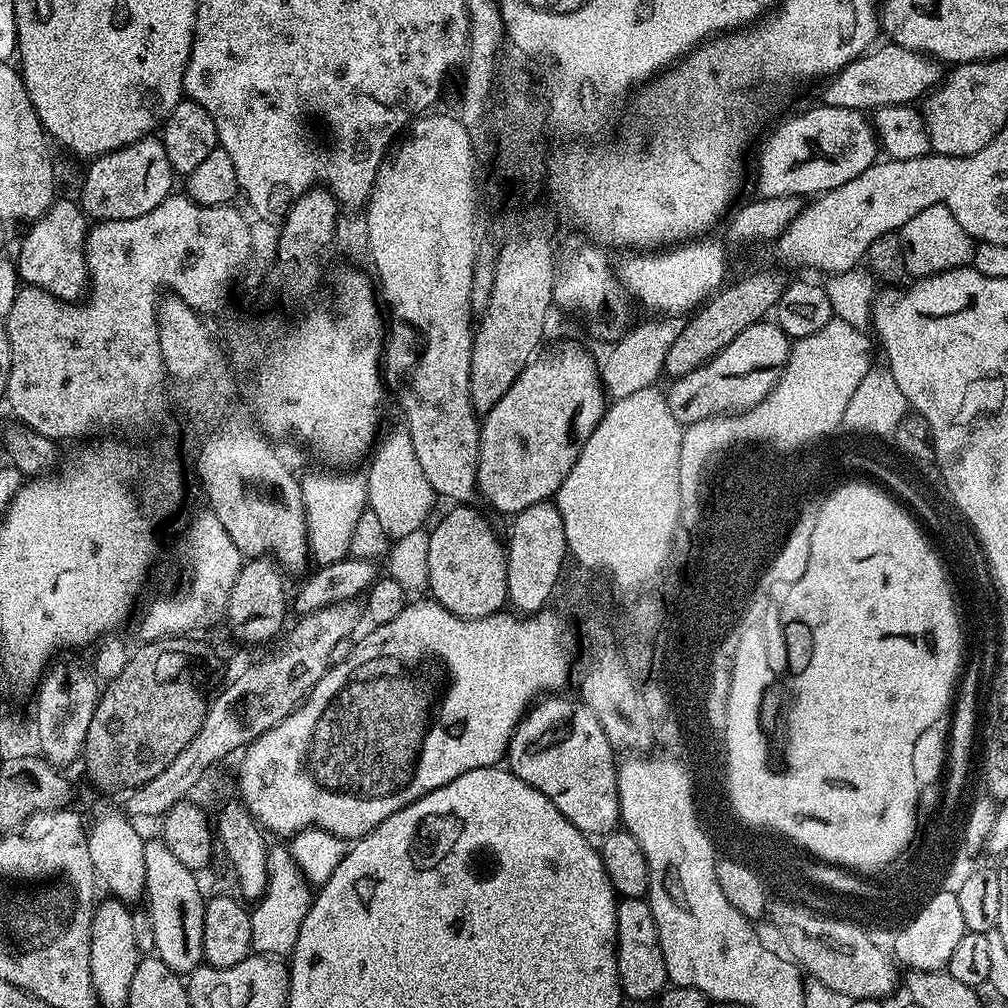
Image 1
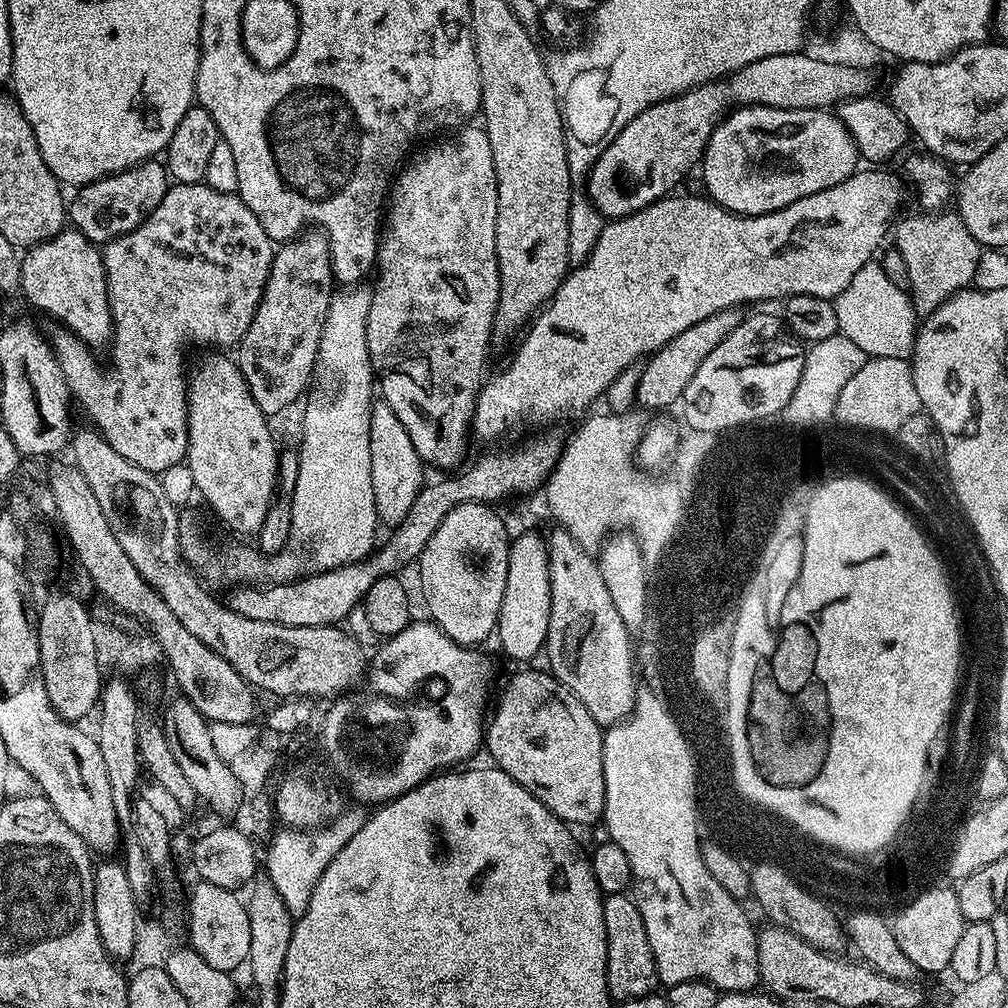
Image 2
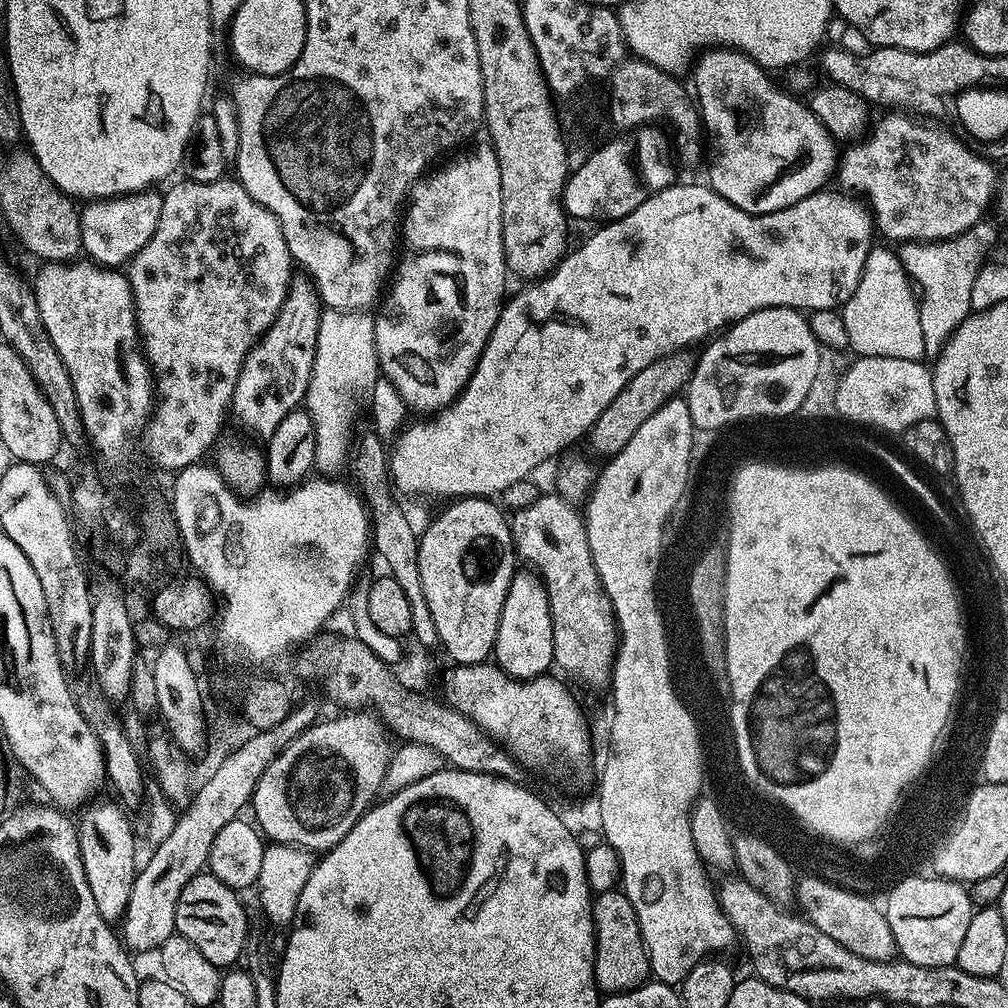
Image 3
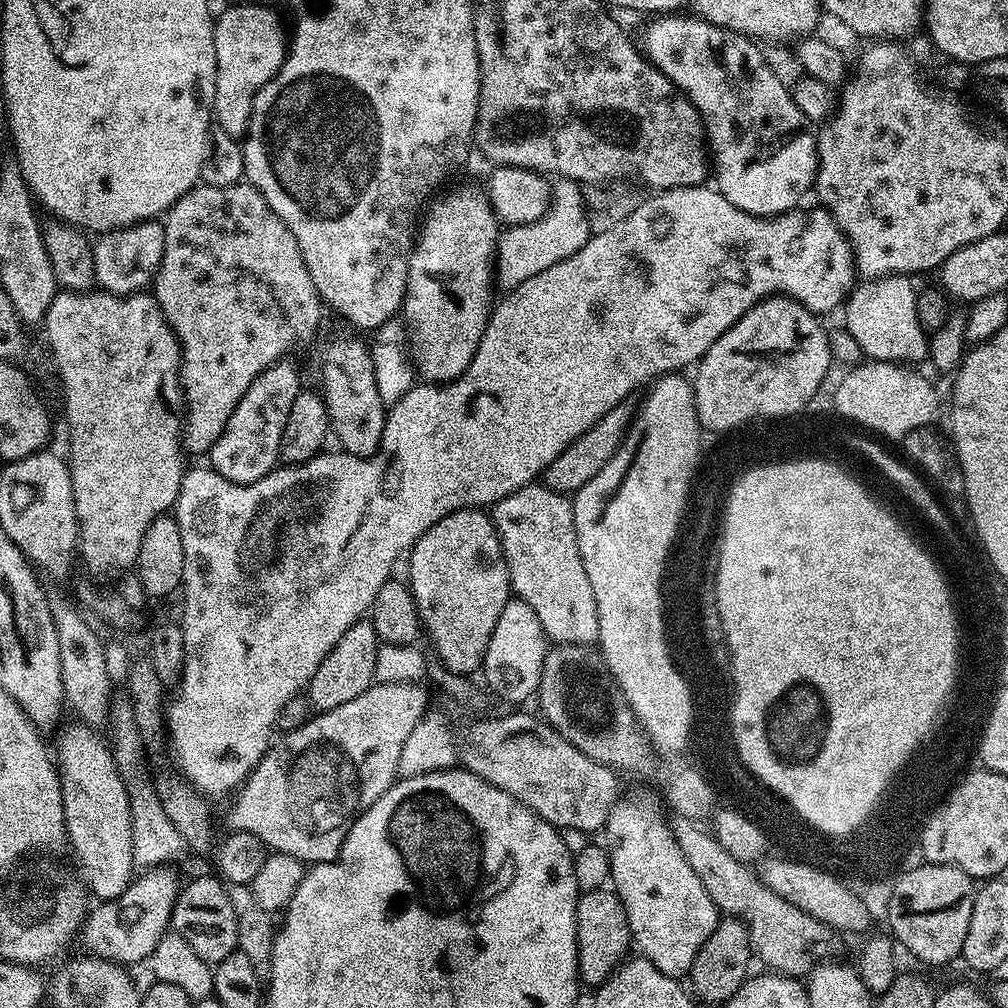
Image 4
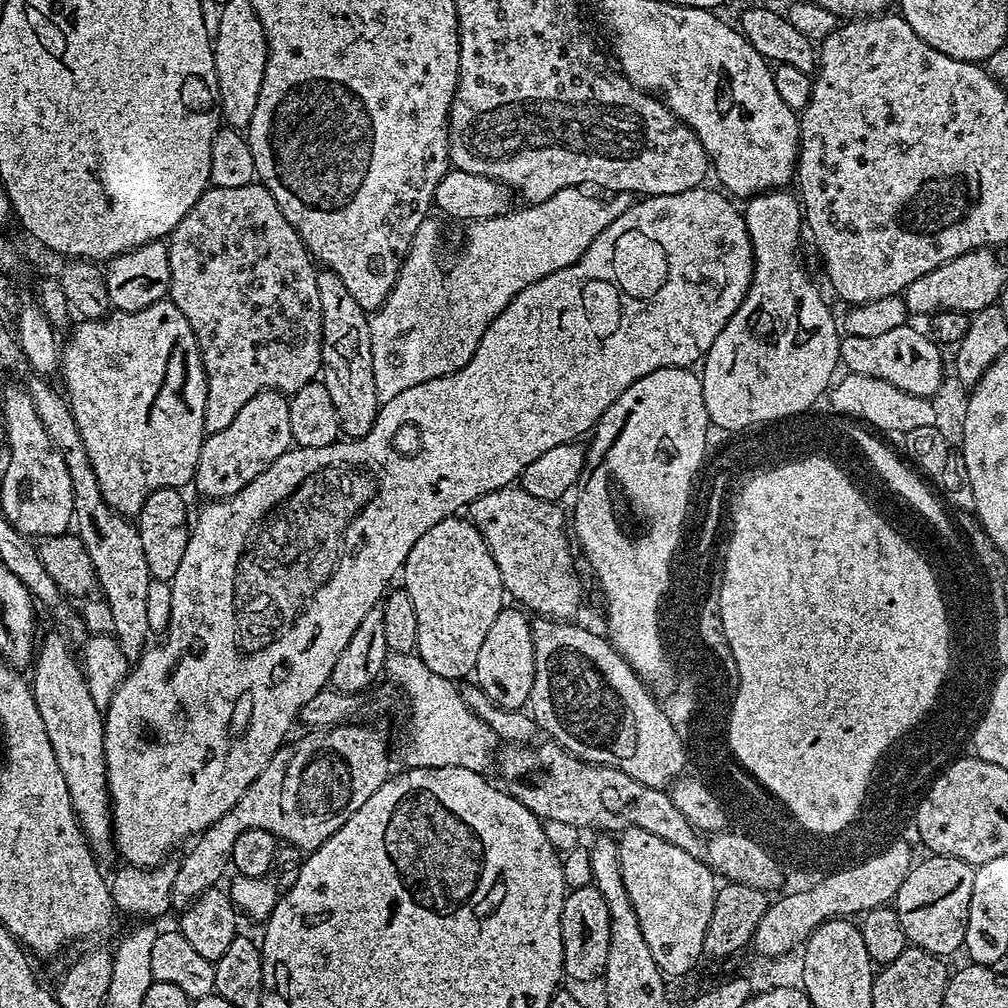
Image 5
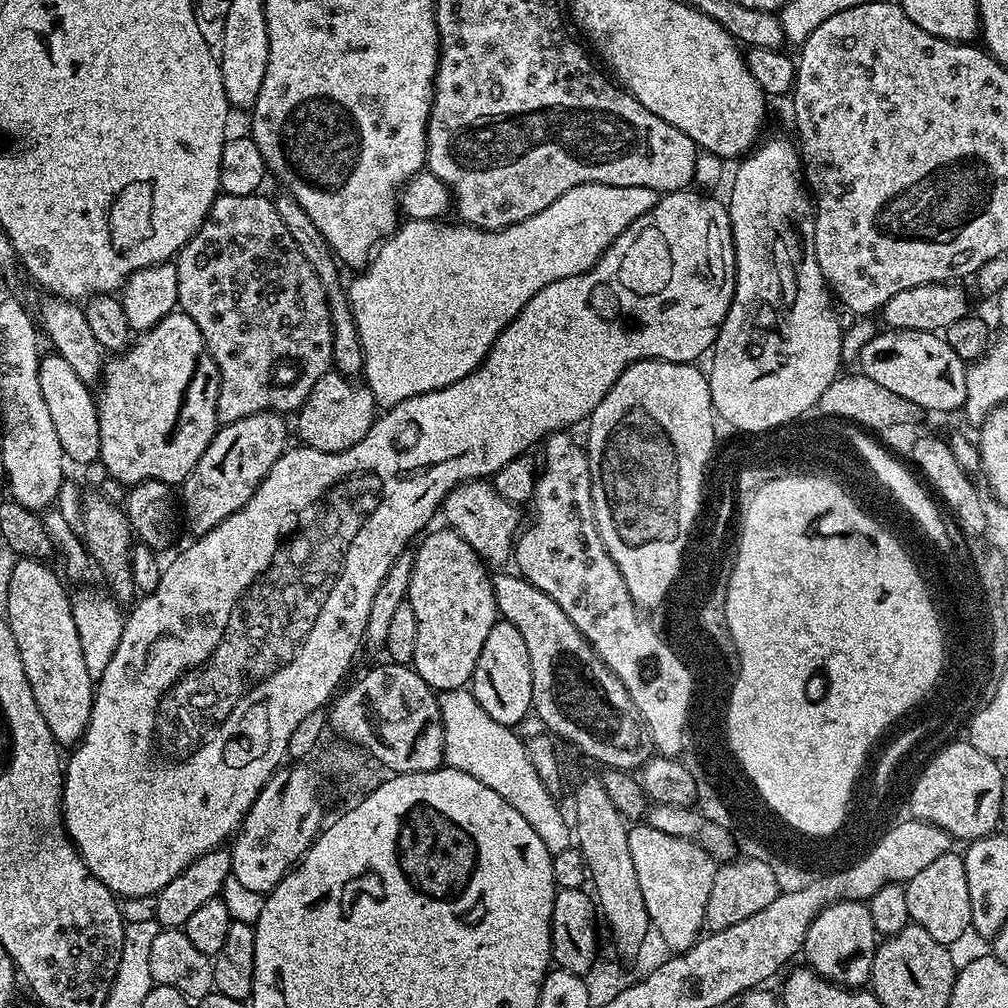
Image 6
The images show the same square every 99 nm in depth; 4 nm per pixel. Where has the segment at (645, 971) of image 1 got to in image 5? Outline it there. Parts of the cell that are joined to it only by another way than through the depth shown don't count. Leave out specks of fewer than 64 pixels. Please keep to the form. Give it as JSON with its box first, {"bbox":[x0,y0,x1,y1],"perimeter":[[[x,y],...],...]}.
{"bbox":[562,884,610,981],"perimeter":[[[595,884],[582,886],[569,891],[562,906],[562,958],[564,959],[564,975],[569,981],[598,979],[606,970],[606,958],[610,958],[610,906],[606,906],[606,898],[596,889]]]}

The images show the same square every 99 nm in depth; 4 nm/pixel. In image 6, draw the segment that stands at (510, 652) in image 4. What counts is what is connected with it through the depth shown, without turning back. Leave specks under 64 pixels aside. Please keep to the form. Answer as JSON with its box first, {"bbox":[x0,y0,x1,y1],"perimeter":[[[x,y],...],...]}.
{"bbox":[470,619,533,726],"perimeter":[[[497,619],[490,634],[486,634],[482,654],[478,654],[478,662],[474,666],[470,690],[478,706],[482,706],[482,710],[486,710],[494,722],[516,726],[527,712],[529,715],[533,711],[532,671],[530,654],[526,654],[526,638],[518,634],[518,629],[509,620]]]}

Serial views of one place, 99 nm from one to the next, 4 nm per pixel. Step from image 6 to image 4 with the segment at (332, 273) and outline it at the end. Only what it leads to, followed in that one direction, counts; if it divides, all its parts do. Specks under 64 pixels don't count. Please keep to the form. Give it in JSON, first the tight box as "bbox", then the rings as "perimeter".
{"bbox":[321,329,387,456],"perimeter":[[[349,329],[338,331],[327,344],[322,356],[322,386],[321,393],[327,406],[329,425],[333,437],[338,438],[339,447],[351,456],[375,456],[380,448],[382,434],[385,430],[387,407],[378,393],[377,378],[374,376],[374,366],[369,345]]]}

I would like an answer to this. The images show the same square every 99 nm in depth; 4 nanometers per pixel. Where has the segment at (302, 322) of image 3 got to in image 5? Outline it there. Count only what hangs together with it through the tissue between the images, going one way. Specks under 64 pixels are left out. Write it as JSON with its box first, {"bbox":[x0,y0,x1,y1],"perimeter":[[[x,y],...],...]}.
{"bbox":[194,390,293,501],"perimeter":[[[265,390],[254,394],[242,410],[226,426],[226,430],[218,430],[205,435],[204,445],[198,458],[198,466],[194,477],[194,488],[209,501],[225,500],[228,496],[238,494],[258,474],[262,474],[283,452],[293,447],[290,434],[289,397],[279,390]]]}

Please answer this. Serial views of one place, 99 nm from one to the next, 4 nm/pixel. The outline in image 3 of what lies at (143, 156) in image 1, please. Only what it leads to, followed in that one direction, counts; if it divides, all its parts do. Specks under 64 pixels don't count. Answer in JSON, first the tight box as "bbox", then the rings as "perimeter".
{"bbox":[79,190,164,270],"perimeter":[[[156,190],[114,196],[111,200],[93,200],[79,209],[82,252],[91,263],[107,270],[116,270],[134,259],[138,250],[150,242],[162,214],[164,197]]]}

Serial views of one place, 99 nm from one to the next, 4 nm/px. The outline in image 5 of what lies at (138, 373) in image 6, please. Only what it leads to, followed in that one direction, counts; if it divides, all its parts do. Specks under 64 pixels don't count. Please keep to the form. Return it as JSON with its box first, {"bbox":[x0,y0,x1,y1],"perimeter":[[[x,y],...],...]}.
{"bbox":[59,298,208,518],"perimeter":[[[165,298],[146,306],[146,310],[133,312],[117,312],[104,317],[103,320],[80,320],[73,330],[72,337],[62,344],[59,371],[64,372],[64,388],[68,407],[72,409],[72,417],[78,426],[78,434],[82,434],[82,442],[86,446],[86,454],[90,458],[90,466],[94,466],[94,475],[98,478],[98,486],[102,486],[102,498],[106,498],[114,511],[129,518],[136,518],[142,510],[146,498],[163,488],[186,489],[193,483],[200,451],[204,445],[204,412],[208,408],[208,379],[204,363],[200,357],[200,347],[196,341],[194,330],[190,330],[190,322],[186,322],[186,314],[174,306],[170,298]]]}

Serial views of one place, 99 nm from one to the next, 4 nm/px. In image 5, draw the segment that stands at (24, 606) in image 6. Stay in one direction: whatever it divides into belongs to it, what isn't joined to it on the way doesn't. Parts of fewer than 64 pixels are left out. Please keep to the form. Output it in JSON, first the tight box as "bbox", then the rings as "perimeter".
{"bbox":[30,631,114,858],"perimeter":[[[59,631],[48,632],[45,636],[43,633],[30,668],[30,683],[54,758],[58,758],[58,770],[62,770],[62,778],[66,778],[66,790],[70,790],[76,821],[80,823],[92,851],[97,857],[104,858],[114,852],[112,799],[108,796],[108,771],[104,757],[104,712],[95,706],[81,661],[72,649],[68,637]]]}

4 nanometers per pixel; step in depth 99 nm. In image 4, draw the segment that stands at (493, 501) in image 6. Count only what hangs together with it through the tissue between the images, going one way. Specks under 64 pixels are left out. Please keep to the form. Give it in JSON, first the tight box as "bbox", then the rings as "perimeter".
{"bbox":[490,482,600,645],"perimeter":[[[533,482],[522,486],[514,494],[510,494],[506,498],[502,498],[497,504],[491,505],[490,515],[492,524],[496,527],[496,532],[500,536],[502,542],[502,550],[506,558],[506,566],[508,567],[508,583],[511,591],[515,593],[519,599],[525,600],[530,606],[530,610],[534,610],[534,614],[538,614],[538,622],[542,622],[542,630],[545,636],[553,645],[557,644],[587,644],[595,645],[600,639],[600,623],[598,622],[598,606],[594,602],[594,590],[590,590],[590,578],[586,578],[586,566],[582,566],[582,554],[578,550],[578,538],[574,530],[574,514],[572,513],[572,502],[567,495],[555,492],[553,488],[548,487],[543,482]]]}

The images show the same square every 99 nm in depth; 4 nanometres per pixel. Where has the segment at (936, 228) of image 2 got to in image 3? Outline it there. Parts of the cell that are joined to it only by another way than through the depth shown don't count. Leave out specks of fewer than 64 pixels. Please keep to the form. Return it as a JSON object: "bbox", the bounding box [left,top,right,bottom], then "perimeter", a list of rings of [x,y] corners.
{"bbox":[898,222,995,357],"perimeter":[[[981,222],[952,240],[936,240],[932,244],[904,242],[899,245],[898,255],[905,271],[915,283],[922,286],[925,357],[939,356],[958,326],[962,326],[962,322],[972,312],[970,290],[974,286],[974,278],[985,263],[984,254],[991,250],[995,240],[995,230],[988,222]]]}

